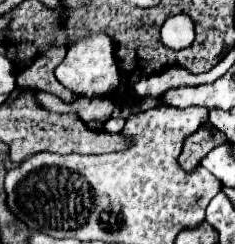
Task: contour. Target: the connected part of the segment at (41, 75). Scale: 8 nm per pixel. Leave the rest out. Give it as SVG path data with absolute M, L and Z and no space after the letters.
M49 48L43 52L43 58L35 58L29 68L23 68L17 74L17 86L33 86L37 90L55 94L66 103L72 103L76 95L55 78L55 68L65 58L65 52L65 48Z

